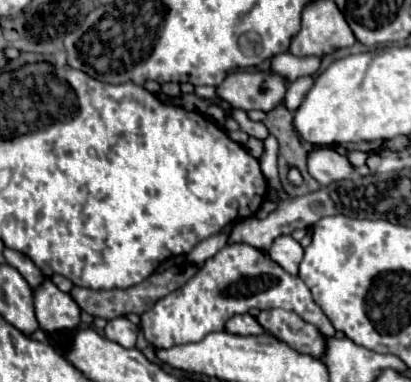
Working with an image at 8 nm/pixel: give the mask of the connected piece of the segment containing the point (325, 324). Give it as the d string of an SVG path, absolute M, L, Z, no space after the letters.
M227 245L217 255L207 259L199 273L191 277L183 287L167 297L159 299L147 313L141 315L141 331L155 349L169 349L175 345L185 345L201 341L213 331L223 331L225 323L239 313L249 309L273 309L283 307L295 311L303 321L315 325L325 337L333 337L337 331L327 319L327 315L313 301L307 285L297 277L289 275L276 262L249 245Z

